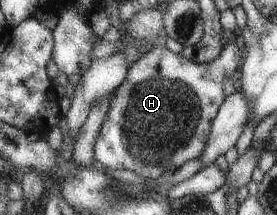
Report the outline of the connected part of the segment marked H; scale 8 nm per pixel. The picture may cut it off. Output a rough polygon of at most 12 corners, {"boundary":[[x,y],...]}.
{"boundary":[[162,42],[128,67],[93,148],[155,179],[198,159],[242,50]]}

